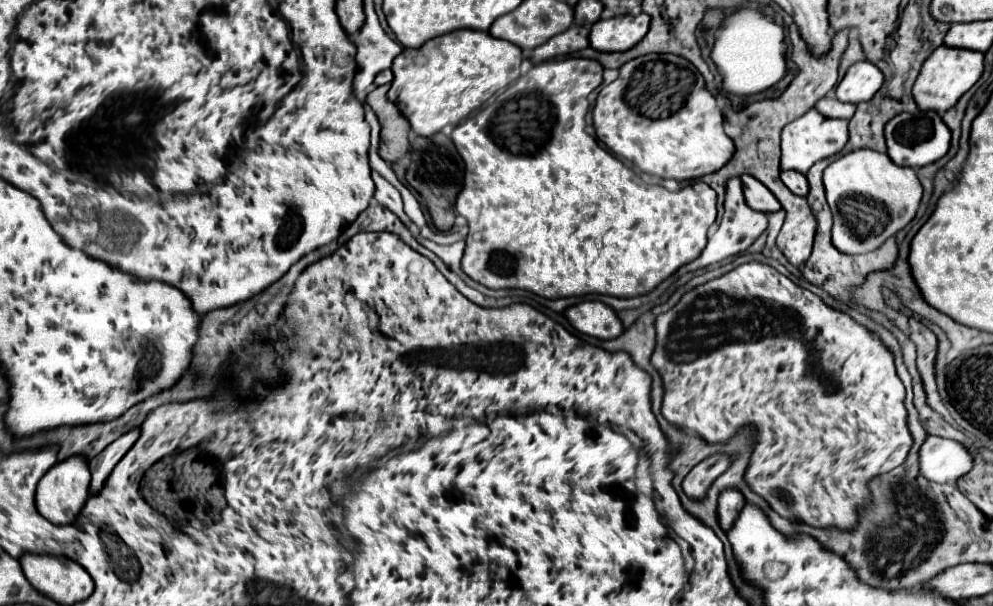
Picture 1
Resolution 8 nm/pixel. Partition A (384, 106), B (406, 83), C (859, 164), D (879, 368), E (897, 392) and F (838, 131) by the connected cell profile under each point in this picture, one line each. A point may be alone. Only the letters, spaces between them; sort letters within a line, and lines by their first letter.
A
B
C
D E
F

